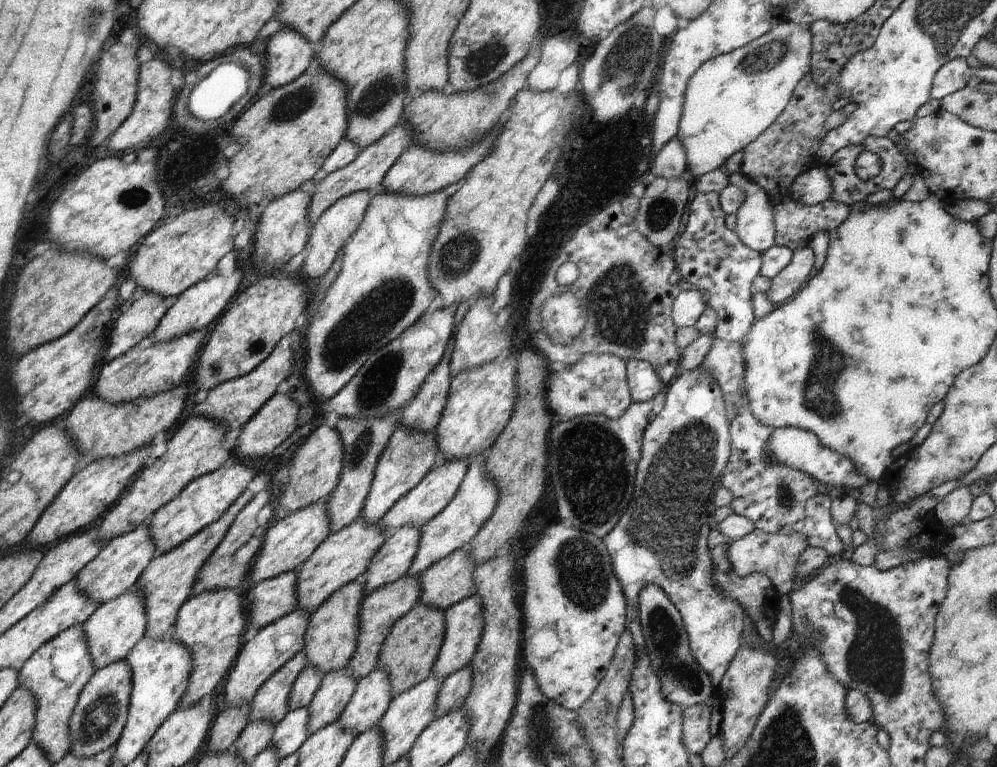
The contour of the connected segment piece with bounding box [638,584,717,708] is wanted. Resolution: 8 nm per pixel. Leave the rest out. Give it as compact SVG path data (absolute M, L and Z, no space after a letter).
M648 584L640 590L638 602L644 648L650 658L652 670L660 678L662 696L667 698L668 702L683 708L706 702L717 688L712 684L710 676L695 661L692 661L688 634L680 613L670 602L670 598L664 594L660 586Z

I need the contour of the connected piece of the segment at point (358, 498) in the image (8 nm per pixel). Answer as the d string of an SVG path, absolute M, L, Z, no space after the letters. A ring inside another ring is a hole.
M384 414L384 418L368 418L368 420L358 420L358 418L340 418L336 424L336 432L343 442L344 458L340 480L336 488L332 490L327 498L326 508L328 508L328 518L330 518L330 532L336 534L345 526L350 526L362 513L364 500L368 496L374 470L382 450L384 450L390 436L395 431L396 420L393 414Z

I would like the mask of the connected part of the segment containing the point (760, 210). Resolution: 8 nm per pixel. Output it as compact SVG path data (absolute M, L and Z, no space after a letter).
M740 170L729 175L728 180L730 185L738 186L744 194L742 206L736 210L736 234L748 248L766 252L774 245L776 236L770 196Z

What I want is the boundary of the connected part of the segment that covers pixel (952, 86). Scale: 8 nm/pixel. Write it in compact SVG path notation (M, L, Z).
M964 57L948 61L936 72L931 88L931 98L939 101L975 81L974 70Z

